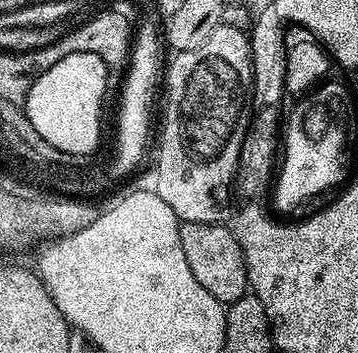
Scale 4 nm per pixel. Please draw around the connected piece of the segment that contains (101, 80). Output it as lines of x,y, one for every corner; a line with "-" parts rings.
78,52
77,54
68,54
66,58
61,58
61,62
53,62
53,66
49,66
49,70
42,72
33,82
33,86
29,90
25,101
25,113
28,122
32,124
33,130
37,132
50,146
55,147
59,154
67,158
75,158
71,156
87,156
90,152
95,152
99,148
99,119
103,116
103,95
107,92
107,76
109,77
109,65
97,54
92,52

